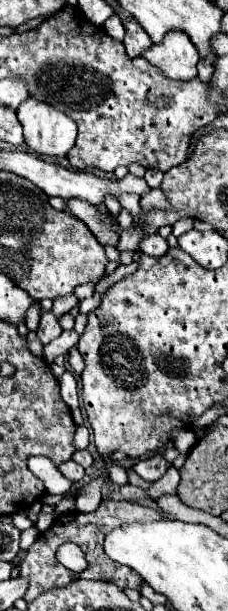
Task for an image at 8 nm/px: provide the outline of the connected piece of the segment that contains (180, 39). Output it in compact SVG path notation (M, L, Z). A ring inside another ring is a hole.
M169 33L161 45L153 45L143 57L177 81L191 81L197 77L197 63L201 59L185 33Z

